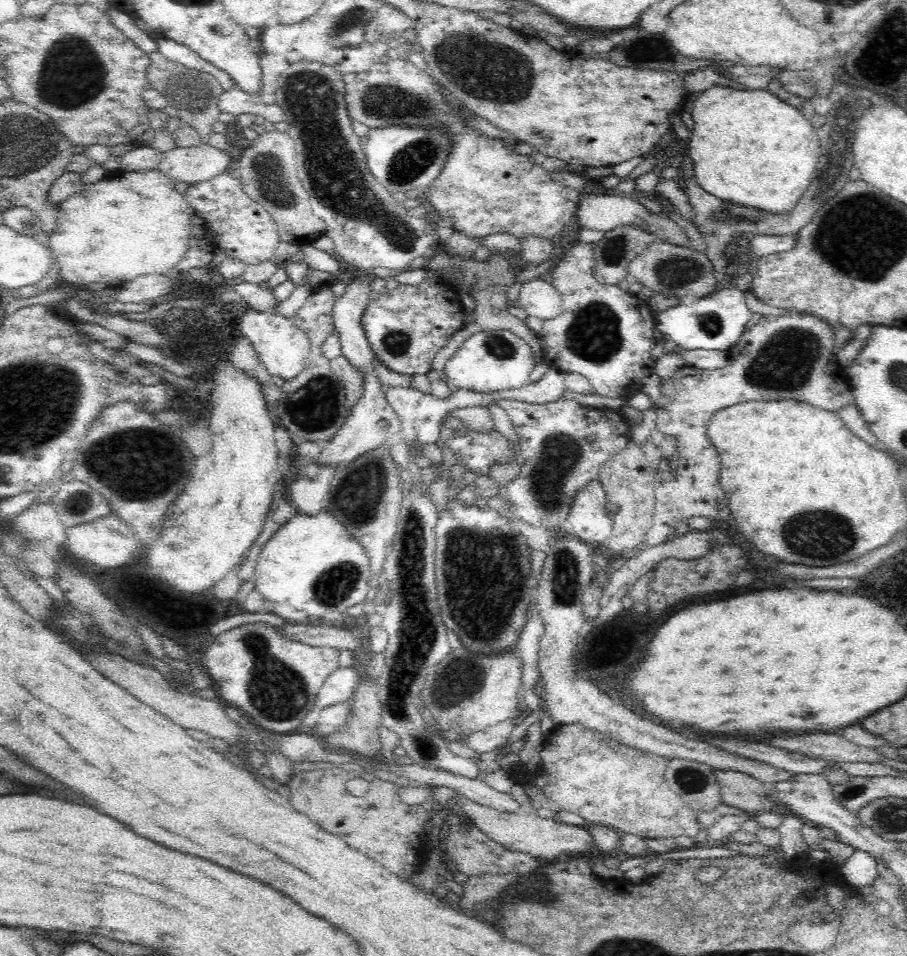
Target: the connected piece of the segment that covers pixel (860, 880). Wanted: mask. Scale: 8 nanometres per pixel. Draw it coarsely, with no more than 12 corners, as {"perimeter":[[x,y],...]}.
{"perimeter":[[854,850],[840,869],[850,887],[868,888],[878,878],[877,860]]}

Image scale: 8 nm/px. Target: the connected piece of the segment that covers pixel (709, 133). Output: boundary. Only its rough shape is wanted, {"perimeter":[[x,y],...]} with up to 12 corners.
{"perimeter":[[716,84],[687,150],[716,198],[772,214],[821,148],[796,107]]}

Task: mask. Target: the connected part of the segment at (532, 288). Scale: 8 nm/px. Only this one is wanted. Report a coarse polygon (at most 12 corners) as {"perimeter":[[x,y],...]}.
{"perimeter":[[530,279],[515,306],[541,319],[556,318],[562,300],[552,283]]}

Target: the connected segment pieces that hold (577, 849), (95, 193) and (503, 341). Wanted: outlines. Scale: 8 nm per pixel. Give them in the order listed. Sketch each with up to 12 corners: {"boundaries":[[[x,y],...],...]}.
{"boundaries":[[[520,783],[518,812],[454,796],[463,819],[508,850],[549,861],[584,856],[586,826],[550,819]],[[158,169],[114,171],[61,202],[58,278],[166,274],[195,214]],[[511,330],[467,338],[447,383],[475,392],[531,384],[531,346]]]}

